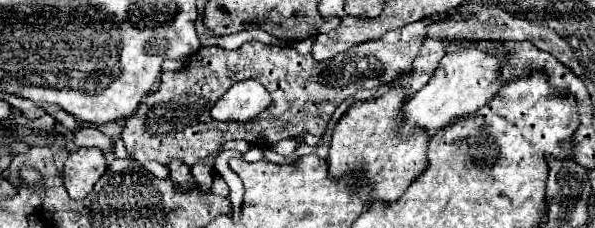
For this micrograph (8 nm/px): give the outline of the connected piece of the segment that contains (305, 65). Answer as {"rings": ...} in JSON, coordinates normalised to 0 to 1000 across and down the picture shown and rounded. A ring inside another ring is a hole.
{"rings":[[[723,88],[692,96],[689,114],[655,132],[635,184],[608,184],[608,202],[592,202],[592,219],[582,219],[582,237],[568,237],[568,254],[558,254],[558,272],[528,272],[524,237],[501,237],[491,202],[450,202],[440,184],[413,184],[400,219],[376,219],[366,202],[336,211],[329,237],[323,237],[303,316],[272,316],[269,386],[259,412],[242,421],[242,439],[232,465],[232,491],[218,518],[212,518],[212,579],[205,579],[208,640],[215,675],[232,702],[235,719],[262,702],[269,719],[282,719],[289,693],[303,693],[309,719],[326,728],[329,702],[346,702],[360,667],[373,658],[376,623],[383,614],[413,614],[424,640],[447,649],[461,640],[464,623],[477,605],[511,605],[511,588],[541,596],[548,570],[548,535],[565,465],[541,465],[541,447],[551,447],[551,386],[632,386],[635,368],[652,368],[666,351],[672,325],[686,325],[692,307],[692,263],[703,246],[703,211],[713,167],[713,123],[726,105]],[[427,342],[444,386],[450,386],[457,421],[457,465],[447,474],[434,518],[420,535],[366,535],[356,526],[353,474],[363,456],[363,439],[393,368]]]}

